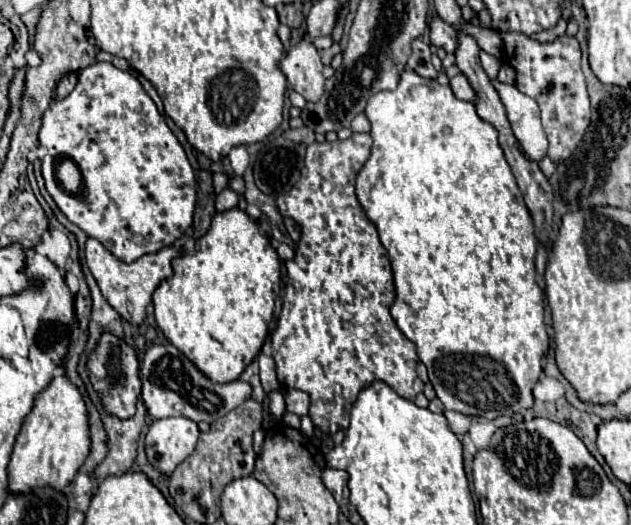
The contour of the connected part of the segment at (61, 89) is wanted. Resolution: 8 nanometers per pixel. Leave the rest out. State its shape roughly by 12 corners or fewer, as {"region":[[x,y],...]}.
{"region":[[76,72],[58,82],[56,98],[66,98],[78,82]]}

